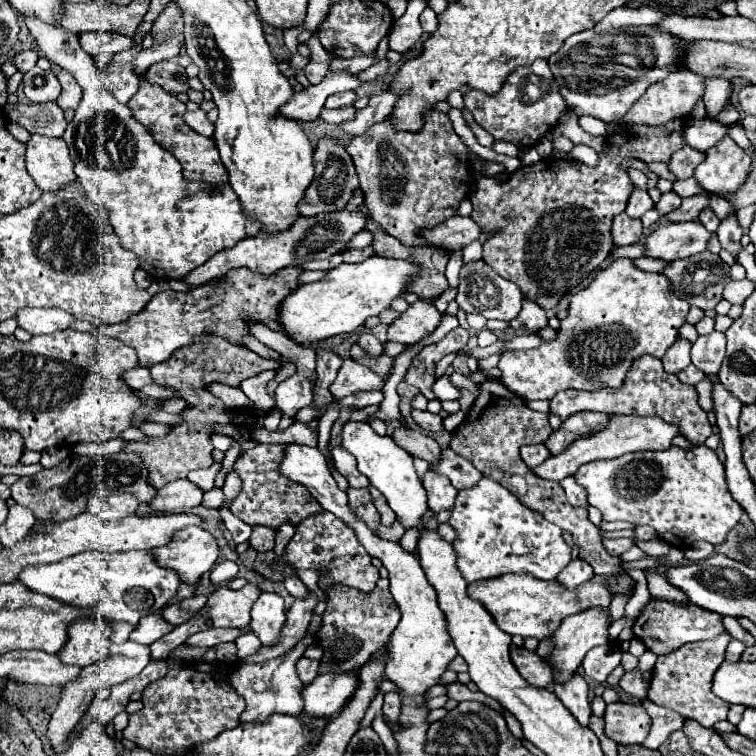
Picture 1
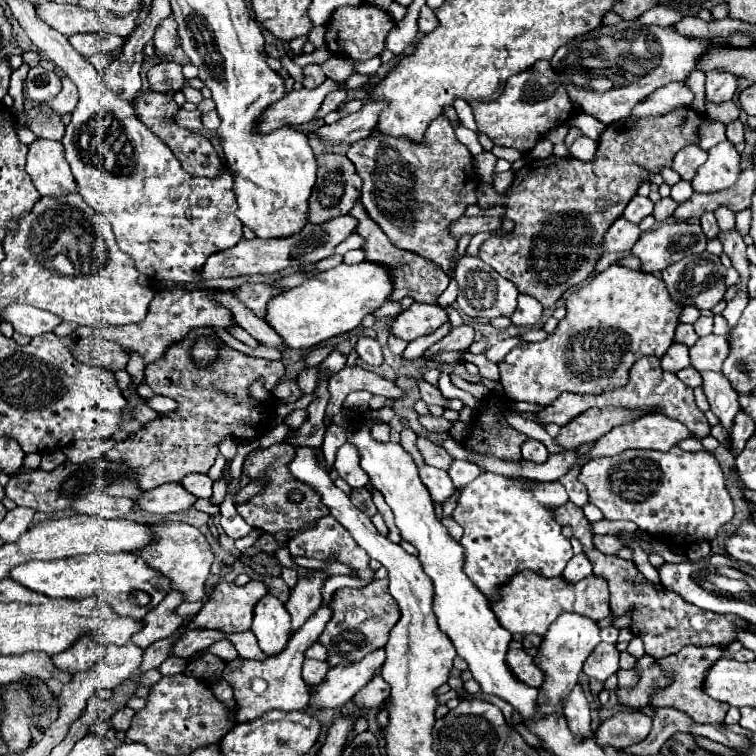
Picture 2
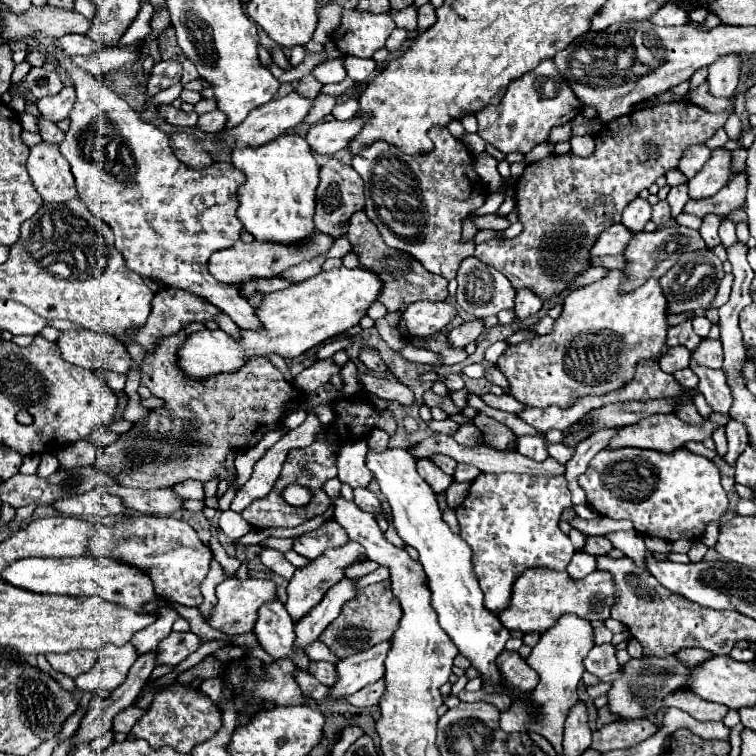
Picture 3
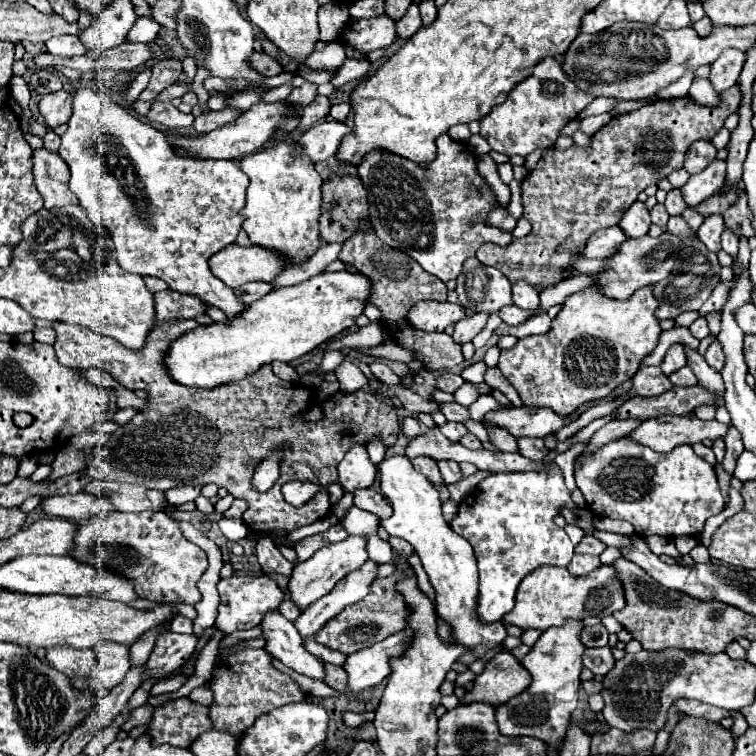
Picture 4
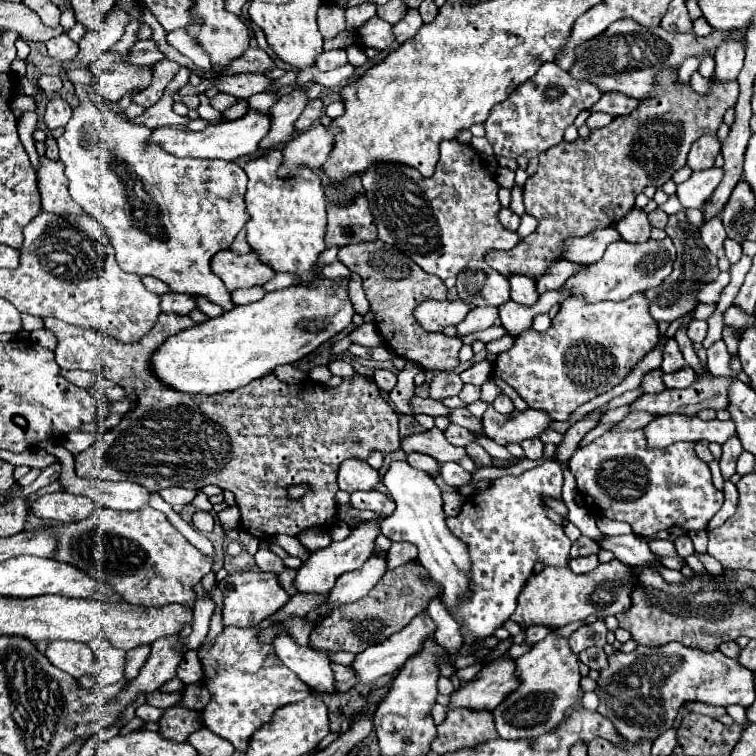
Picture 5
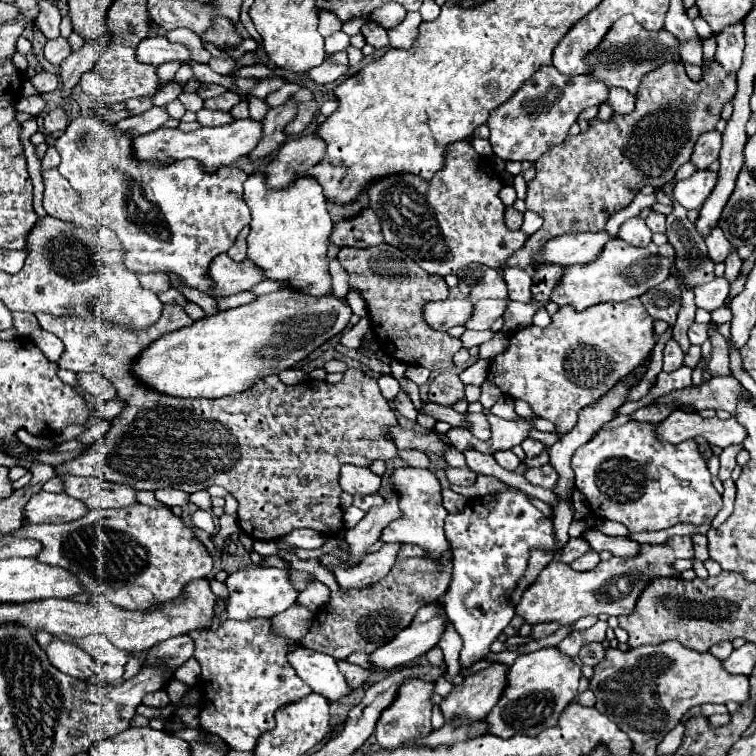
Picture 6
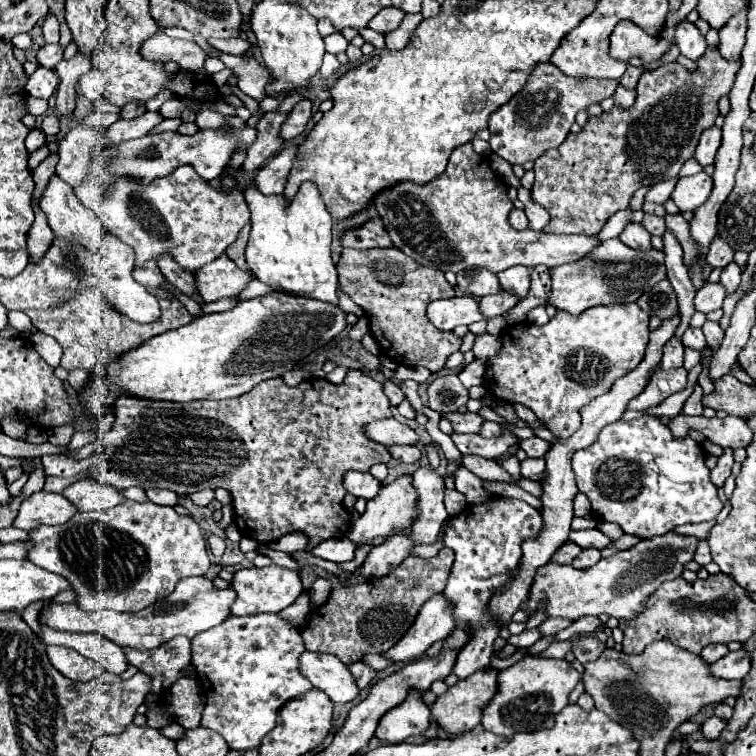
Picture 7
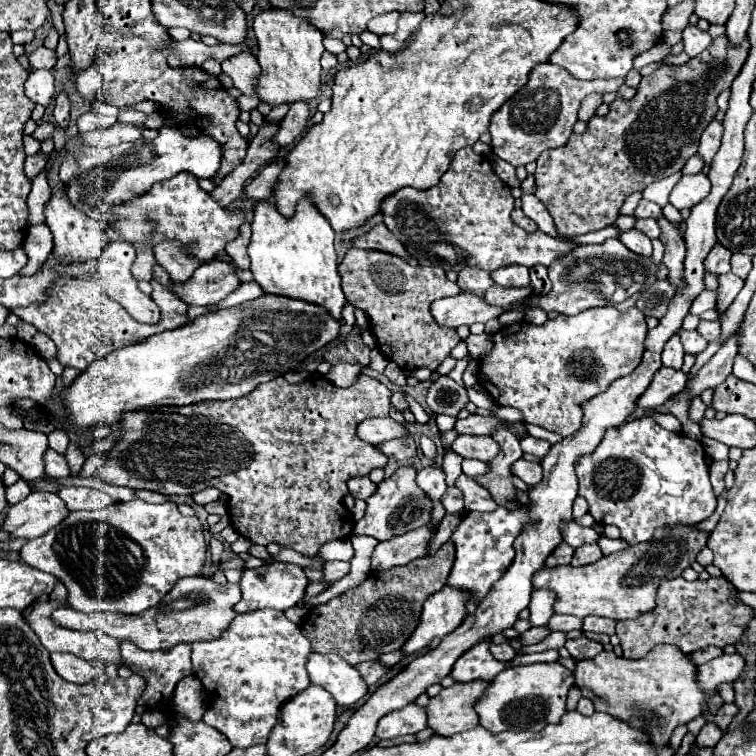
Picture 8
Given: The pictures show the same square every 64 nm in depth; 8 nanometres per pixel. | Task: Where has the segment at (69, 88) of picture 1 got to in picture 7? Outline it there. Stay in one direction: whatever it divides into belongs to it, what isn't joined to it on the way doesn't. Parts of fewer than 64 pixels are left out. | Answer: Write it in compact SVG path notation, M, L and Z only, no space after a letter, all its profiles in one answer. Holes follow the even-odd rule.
M56 114L46 116L44 122L42 122L42 132L44 132L46 136L58 134L58 132L60 132L60 116L56 116Z

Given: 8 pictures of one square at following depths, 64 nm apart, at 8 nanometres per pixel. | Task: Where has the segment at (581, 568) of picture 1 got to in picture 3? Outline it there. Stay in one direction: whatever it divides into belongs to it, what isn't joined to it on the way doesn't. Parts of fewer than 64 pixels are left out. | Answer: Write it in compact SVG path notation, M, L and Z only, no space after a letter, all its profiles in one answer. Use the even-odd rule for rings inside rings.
M576 552L566 568L566 572L574 580L580 580L580 578L592 574L592 570L596 570L596 558L592 554L586 554L586 552Z

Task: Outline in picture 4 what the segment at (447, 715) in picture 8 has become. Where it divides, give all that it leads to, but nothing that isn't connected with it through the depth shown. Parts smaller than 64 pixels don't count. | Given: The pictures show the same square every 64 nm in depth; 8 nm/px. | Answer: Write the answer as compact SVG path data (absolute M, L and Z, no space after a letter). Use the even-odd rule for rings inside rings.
M502 650L486 664L484 672L476 676L474 688L468 690L462 702L488 702L498 706L524 692L528 684L532 684L528 670L522 668L520 660L512 652Z

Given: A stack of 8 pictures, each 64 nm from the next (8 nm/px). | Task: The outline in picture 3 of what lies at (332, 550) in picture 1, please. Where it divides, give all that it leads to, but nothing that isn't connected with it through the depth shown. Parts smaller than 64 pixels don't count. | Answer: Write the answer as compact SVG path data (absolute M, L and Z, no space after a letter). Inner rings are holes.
M326 520L318 530L294 538L292 550L298 552L300 556L316 558L316 556L320 556L320 552L324 552L328 548L340 548L340 546L348 544L348 540L350 538L344 532L344 528L340 528L340 524L336 524L334 520Z

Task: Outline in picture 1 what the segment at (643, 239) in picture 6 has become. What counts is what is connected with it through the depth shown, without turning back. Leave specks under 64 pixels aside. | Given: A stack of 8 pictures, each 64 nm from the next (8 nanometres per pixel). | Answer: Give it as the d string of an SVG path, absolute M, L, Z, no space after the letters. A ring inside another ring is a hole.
M632 188L632 194L628 198L628 208L626 208L626 214L632 216L632 218L640 218L646 210L650 210L654 206L652 198L648 196L646 190L640 190L640 188Z

